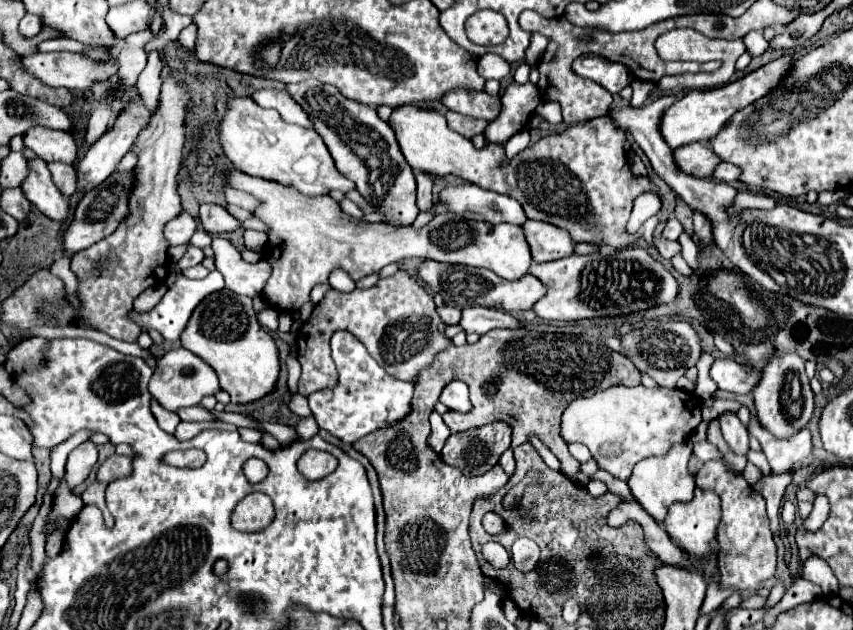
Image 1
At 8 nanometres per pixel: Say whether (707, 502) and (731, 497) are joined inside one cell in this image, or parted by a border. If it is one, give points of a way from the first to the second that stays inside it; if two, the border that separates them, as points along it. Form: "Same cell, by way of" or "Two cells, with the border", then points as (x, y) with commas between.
Two cells, with the border (696, 488), (713, 491), (714, 493), (718, 494), (718, 497), (720, 497), (722, 508), (722, 520), (718, 529), (716, 555)

